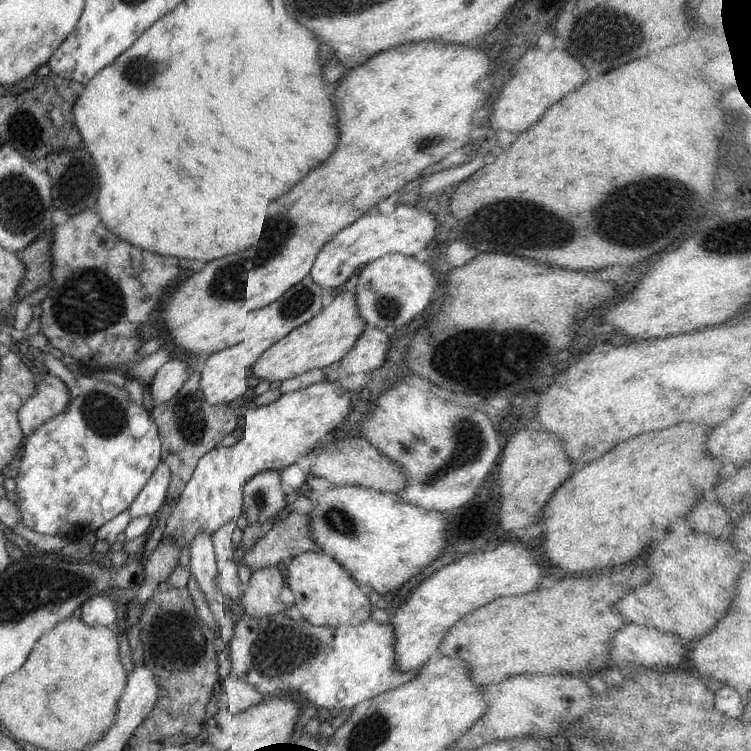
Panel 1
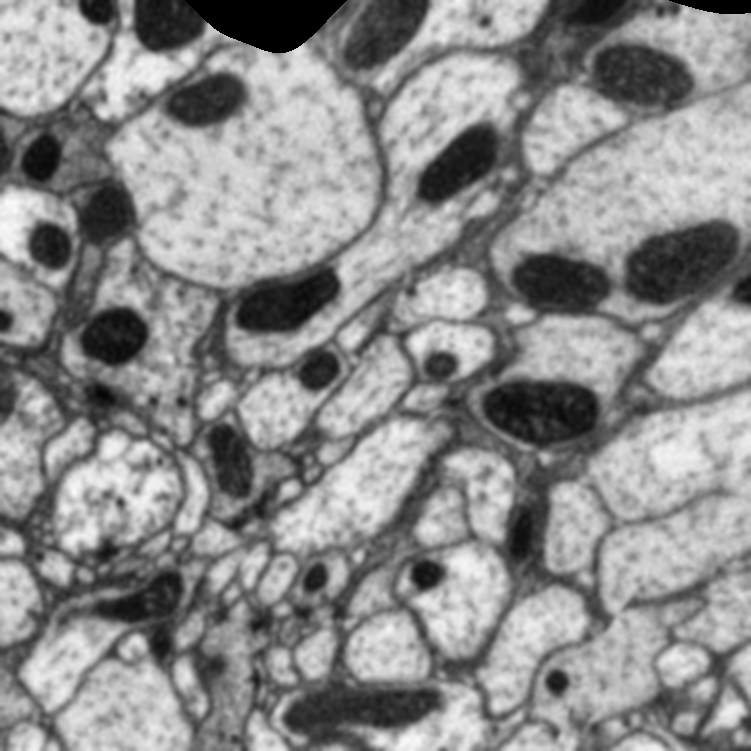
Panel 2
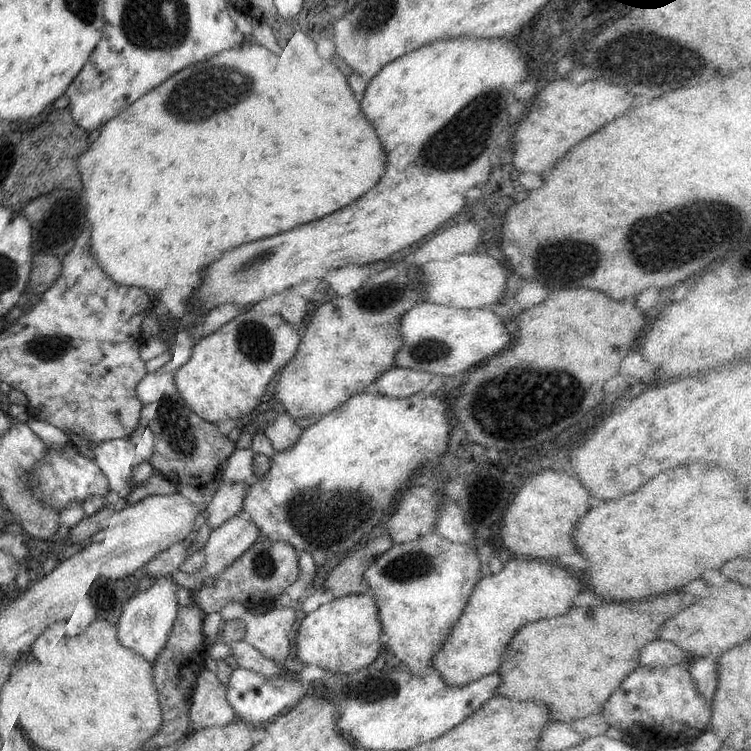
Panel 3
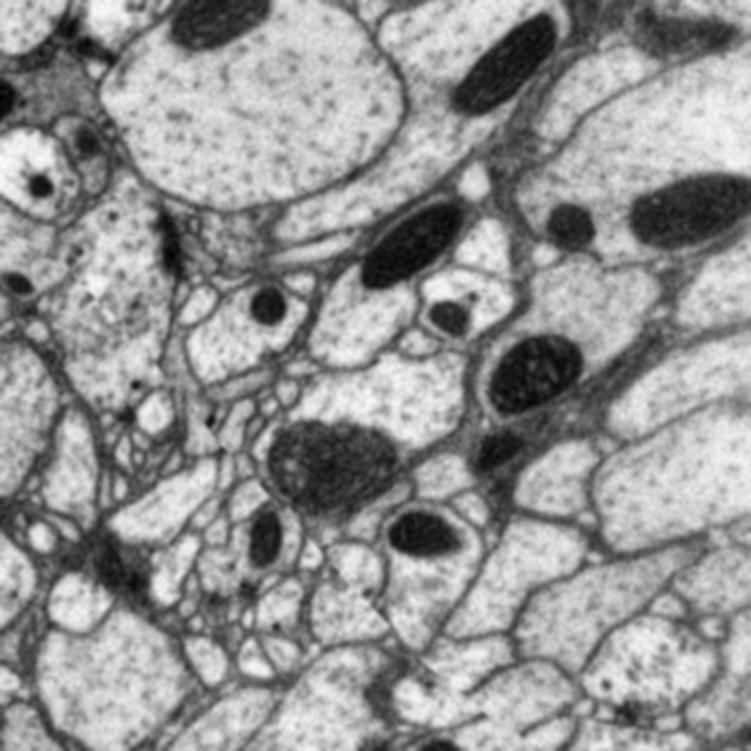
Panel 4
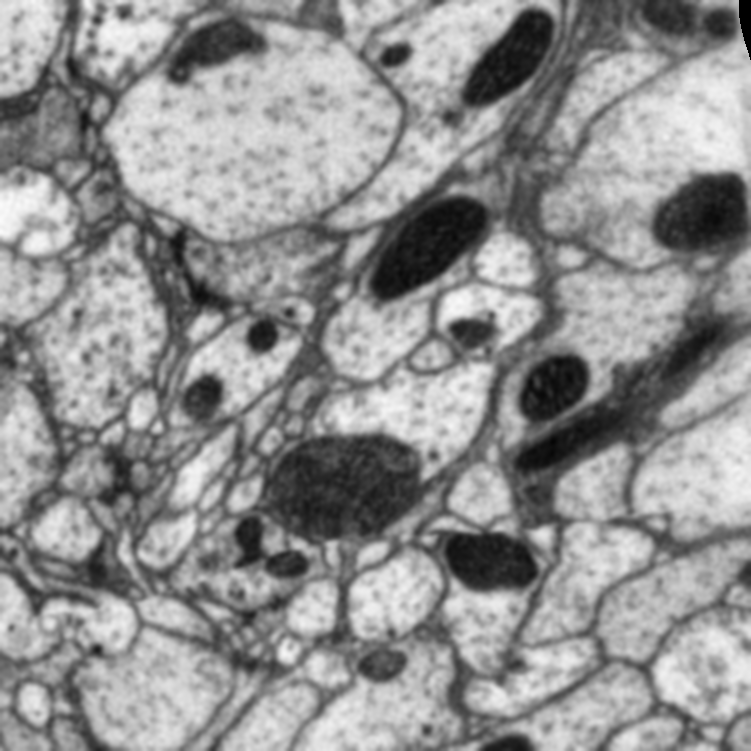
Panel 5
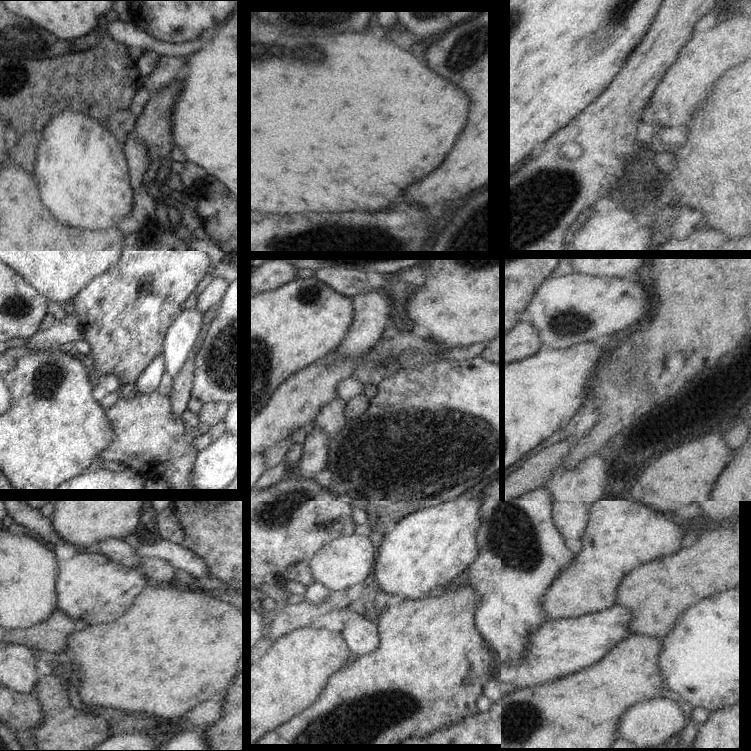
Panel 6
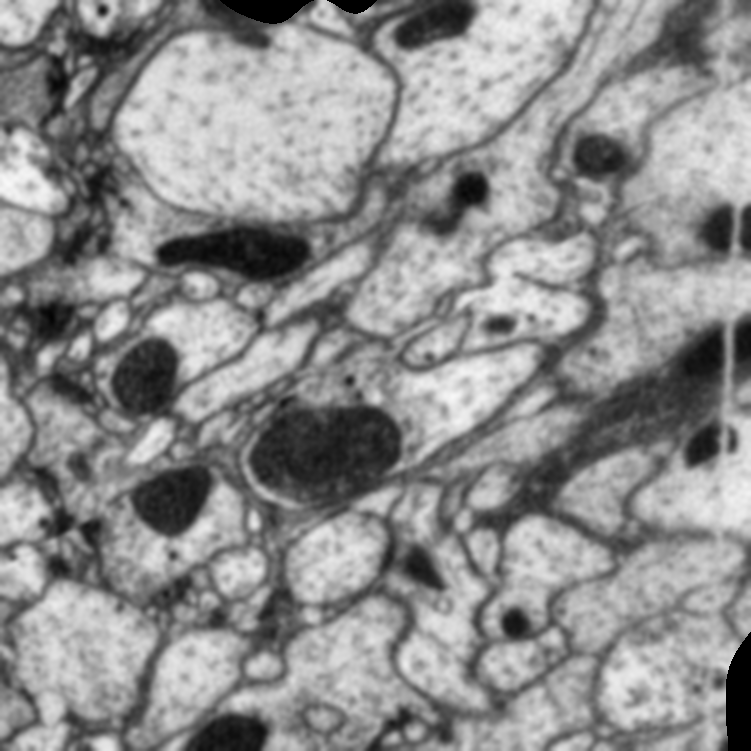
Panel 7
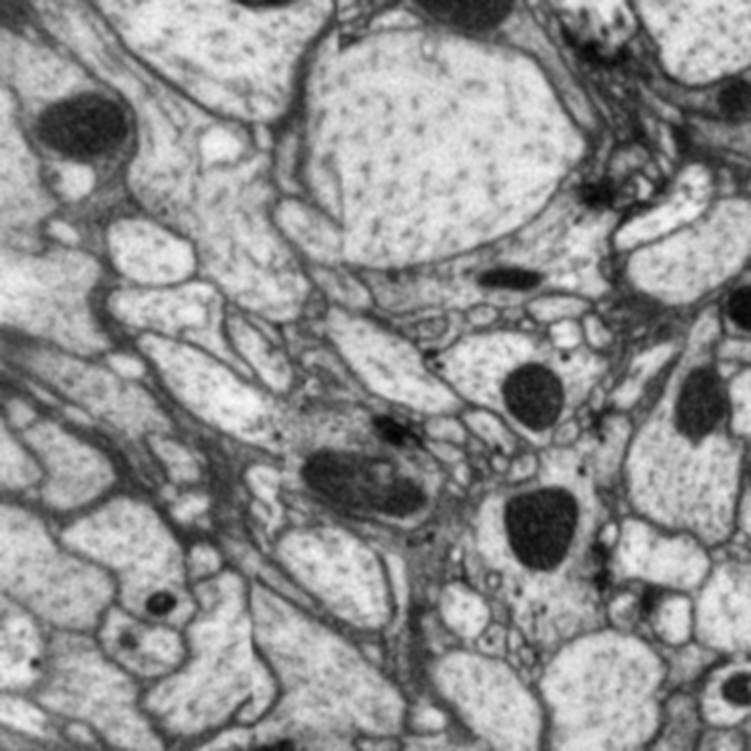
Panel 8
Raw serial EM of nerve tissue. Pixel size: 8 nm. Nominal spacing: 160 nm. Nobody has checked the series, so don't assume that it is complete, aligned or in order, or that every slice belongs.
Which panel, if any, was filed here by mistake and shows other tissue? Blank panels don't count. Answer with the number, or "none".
none

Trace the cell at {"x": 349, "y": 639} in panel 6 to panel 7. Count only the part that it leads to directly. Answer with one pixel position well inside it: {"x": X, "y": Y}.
{"x": 261, "y": 666}

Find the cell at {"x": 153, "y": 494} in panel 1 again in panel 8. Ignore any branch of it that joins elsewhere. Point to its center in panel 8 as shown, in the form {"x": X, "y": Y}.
{"x": 567, "y": 334}

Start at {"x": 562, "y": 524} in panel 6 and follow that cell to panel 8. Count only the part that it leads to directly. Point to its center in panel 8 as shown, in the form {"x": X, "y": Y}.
{"x": 204, "y": 559}

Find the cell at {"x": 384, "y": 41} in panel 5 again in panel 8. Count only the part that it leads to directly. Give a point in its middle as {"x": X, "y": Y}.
{"x": 232, "y": 30}

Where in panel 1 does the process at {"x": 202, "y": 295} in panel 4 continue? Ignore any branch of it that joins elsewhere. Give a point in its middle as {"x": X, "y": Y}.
{"x": 169, "y": 379}

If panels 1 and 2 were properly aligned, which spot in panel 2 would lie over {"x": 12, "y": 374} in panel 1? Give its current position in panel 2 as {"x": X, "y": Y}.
{"x": 29, "y": 399}

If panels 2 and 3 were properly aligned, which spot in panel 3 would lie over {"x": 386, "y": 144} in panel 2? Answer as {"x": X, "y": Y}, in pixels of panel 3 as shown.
{"x": 360, "y": 136}

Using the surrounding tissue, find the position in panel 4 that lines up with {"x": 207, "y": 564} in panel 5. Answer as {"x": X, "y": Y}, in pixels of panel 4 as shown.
{"x": 214, "y": 551}

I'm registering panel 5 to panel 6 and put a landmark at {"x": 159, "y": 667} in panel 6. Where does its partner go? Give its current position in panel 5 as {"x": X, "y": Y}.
{"x": 169, "y": 709}

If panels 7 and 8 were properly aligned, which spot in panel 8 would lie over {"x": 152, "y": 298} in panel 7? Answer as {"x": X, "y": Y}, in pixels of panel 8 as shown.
{"x": 539, "y": 326}

